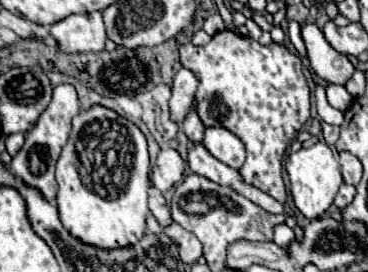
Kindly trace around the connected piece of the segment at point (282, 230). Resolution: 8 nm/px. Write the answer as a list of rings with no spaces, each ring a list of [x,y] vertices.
[[[286,224],[276,226],[276,230],[274,230],[274,244],[278,244],[280,248],[288,248],[292,240],[294,240],[294,232]]]

